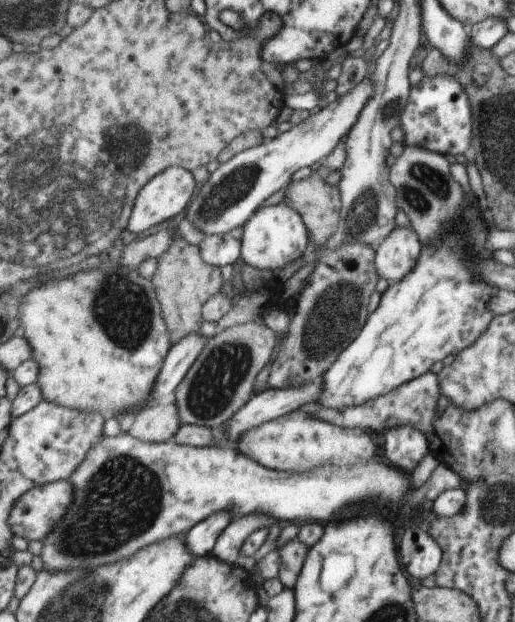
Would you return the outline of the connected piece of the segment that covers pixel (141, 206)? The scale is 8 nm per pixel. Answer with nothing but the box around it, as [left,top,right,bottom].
[128,166,200,234]

